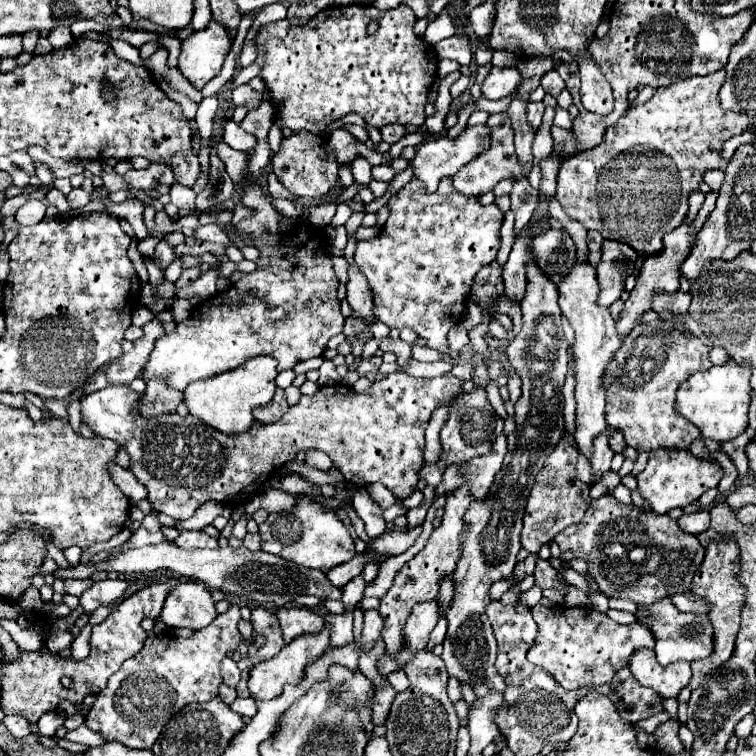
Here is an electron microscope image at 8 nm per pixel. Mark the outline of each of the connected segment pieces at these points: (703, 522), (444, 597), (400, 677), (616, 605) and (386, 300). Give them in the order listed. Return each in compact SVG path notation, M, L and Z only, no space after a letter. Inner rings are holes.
M699 510L699 512L693 512L693 514L683 514L677 524L685 530L685 532L691 532L691 534L701 534L709 528L709 512L707 510Z
M445 578L445 580L441 580L441 584L439 584L441 588L439 588L439 604L441 604L441 610L445 612L447 610L447 604L451 604L451 592L453 592L453 586L451 586L451 580L449 578Z
M395 670L395 672L391 672L391 676L387 676L387 678L389 678L391 686L393 686L397 692L405 692L407 686L409 686L409 680L407 680L407 676L405 676L403 670Z
M609 598L608 606L611 609L618 609L634 614L638 609L638 604L630 600Z
M413 178L399 190L395 198L391 198L389 208L391 216L383 232L373 240L361 240L355 250L355 262L375 292L375 316L389 328L413 328L429 348L441 354L449 354L447 332L451 326L459 324L465 314L465 302L475 274L483 266L489 266L499 250L499 228L503 224L503 212L497 208L497 204L483 206L477 196L463 196L453 188L451 178L443 178L437 192L433 194L427 194L423 184Z

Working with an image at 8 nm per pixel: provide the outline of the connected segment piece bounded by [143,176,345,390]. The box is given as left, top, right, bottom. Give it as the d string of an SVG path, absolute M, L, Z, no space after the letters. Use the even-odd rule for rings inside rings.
M245 176L241 204L251 210L251 218L235 228L249 234L261 258L257 270L245 274L241 282L197 306L175 332L163 334L145 366L143 380L165 376L167 382L185 390L199 378L209 378L243 364L243 360L269 354L279 360L279 372L291 370L297 362L323 356L329 338L343 332L345 318L337 298L339 280L321 238L309 238L309 224L283 224L283 216L271 202L271 194L257 180Z

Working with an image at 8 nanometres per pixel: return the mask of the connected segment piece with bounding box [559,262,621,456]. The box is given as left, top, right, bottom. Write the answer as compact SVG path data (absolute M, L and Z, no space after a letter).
M577 262L573 266L573 270L561 280L559 284L559 308L563 312L563 316L567 316L567 320L571 322L573 330L575 330L575 400L577 400L577 432L575 432L575 440L579 444L579 452L583 452L585 456L591 456L591 442L593 438L603 432L607 428L605 424L605 390L601 388L603 384L603 372L605 366L611 362L613 352L619 348L621 340L617 336L615 330L615 320L609 314L609 308L597 306L597 296L599 296L599 284L595 280L595 268L589 262Z

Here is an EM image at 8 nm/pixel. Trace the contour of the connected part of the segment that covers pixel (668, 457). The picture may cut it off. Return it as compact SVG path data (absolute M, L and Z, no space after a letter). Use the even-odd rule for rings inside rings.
M657 448L657 450L649 452L649 464L637 476L637 482L639 482L637 492L651 504L653 512L665 514L675 506L685 508L687 504L699 500L699 496L705 490L715 488L721 478L723 478L723 470L719 466L713 466L707 462L697 462L695 458L687 458L687 450Z

